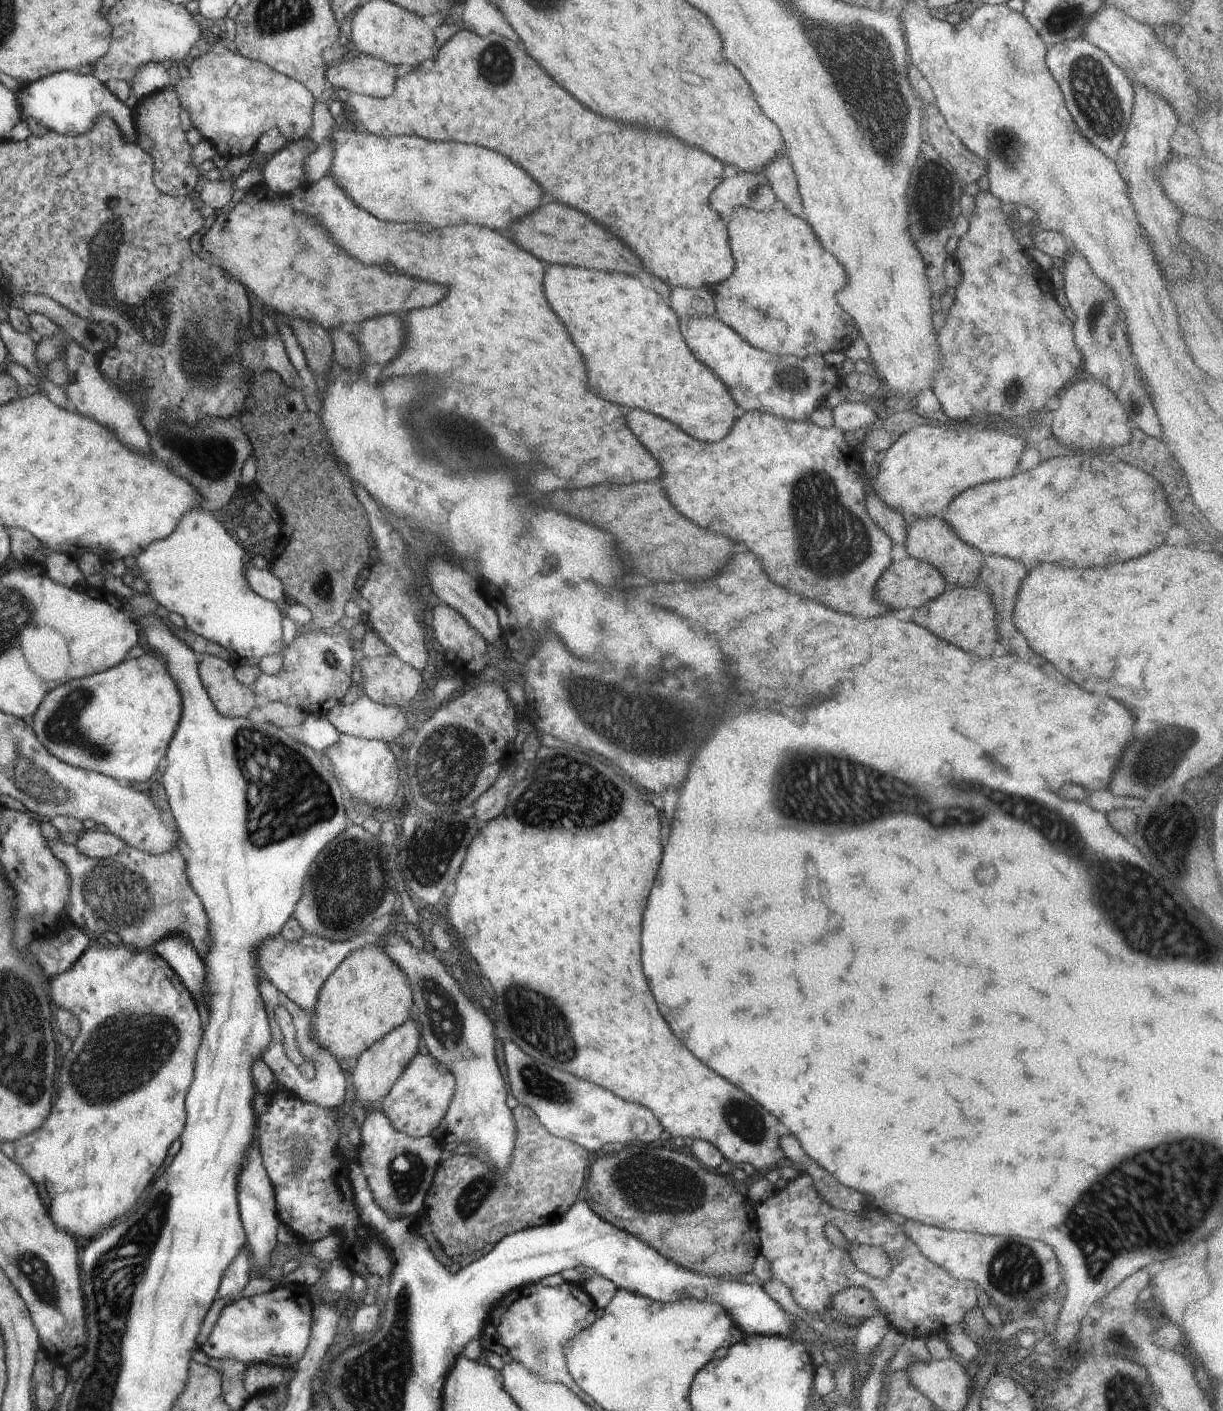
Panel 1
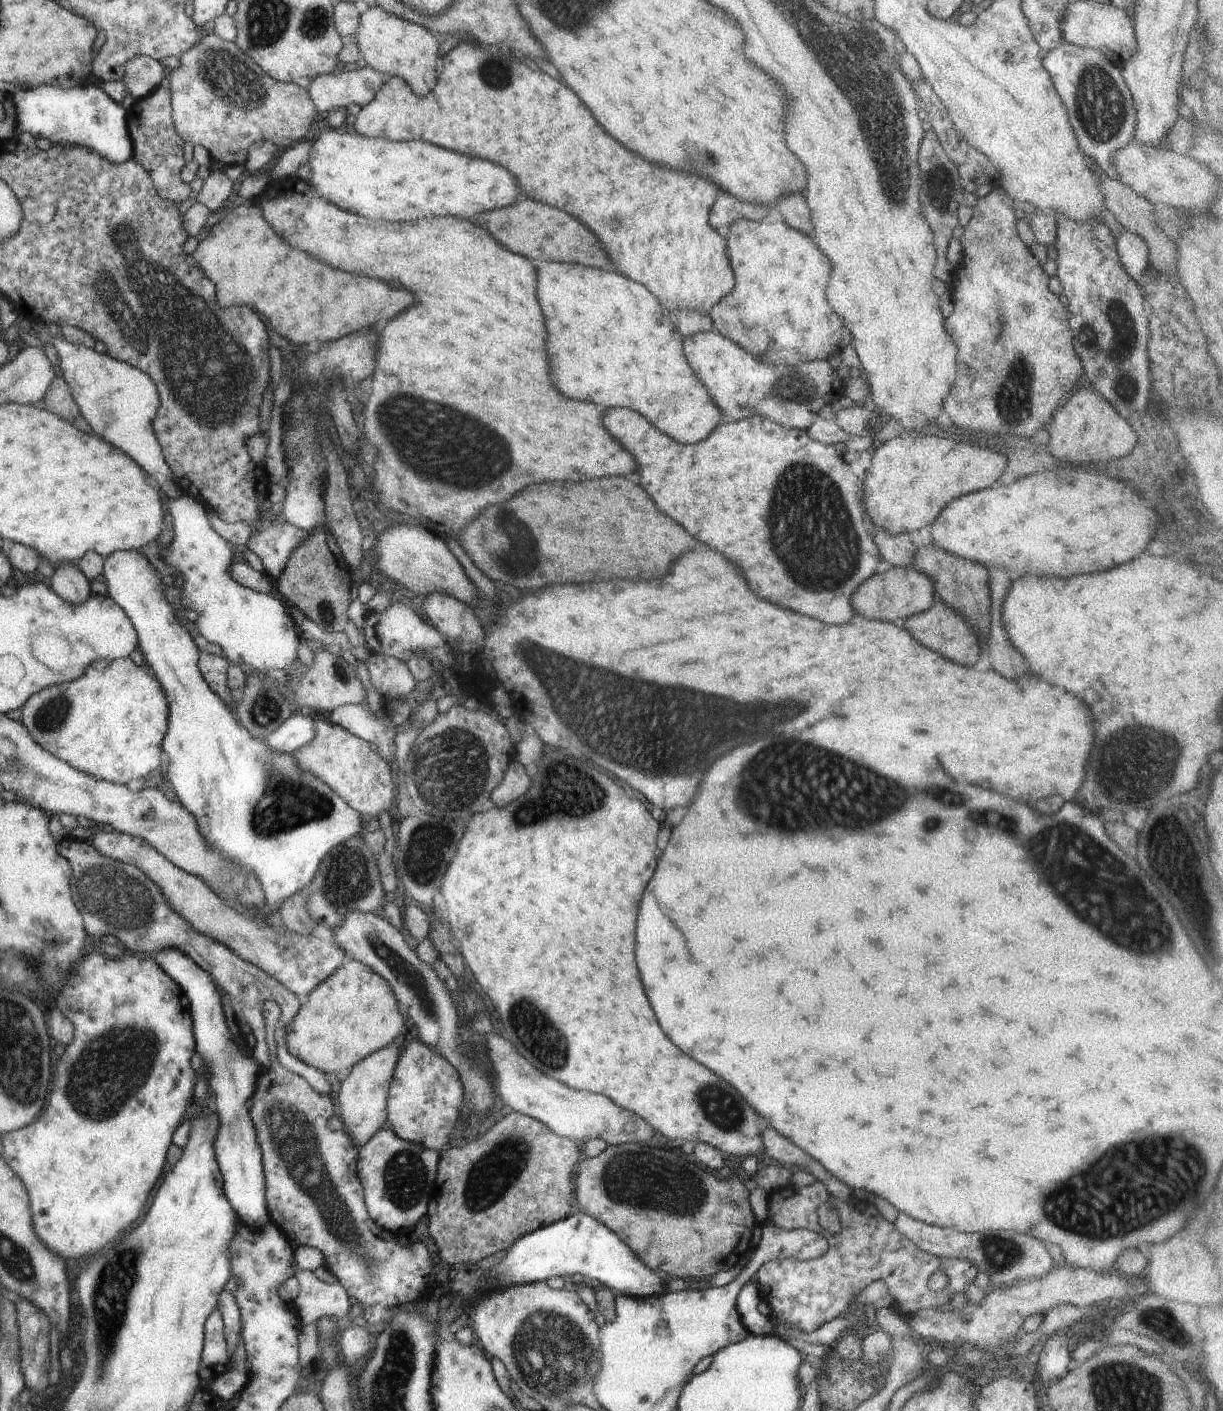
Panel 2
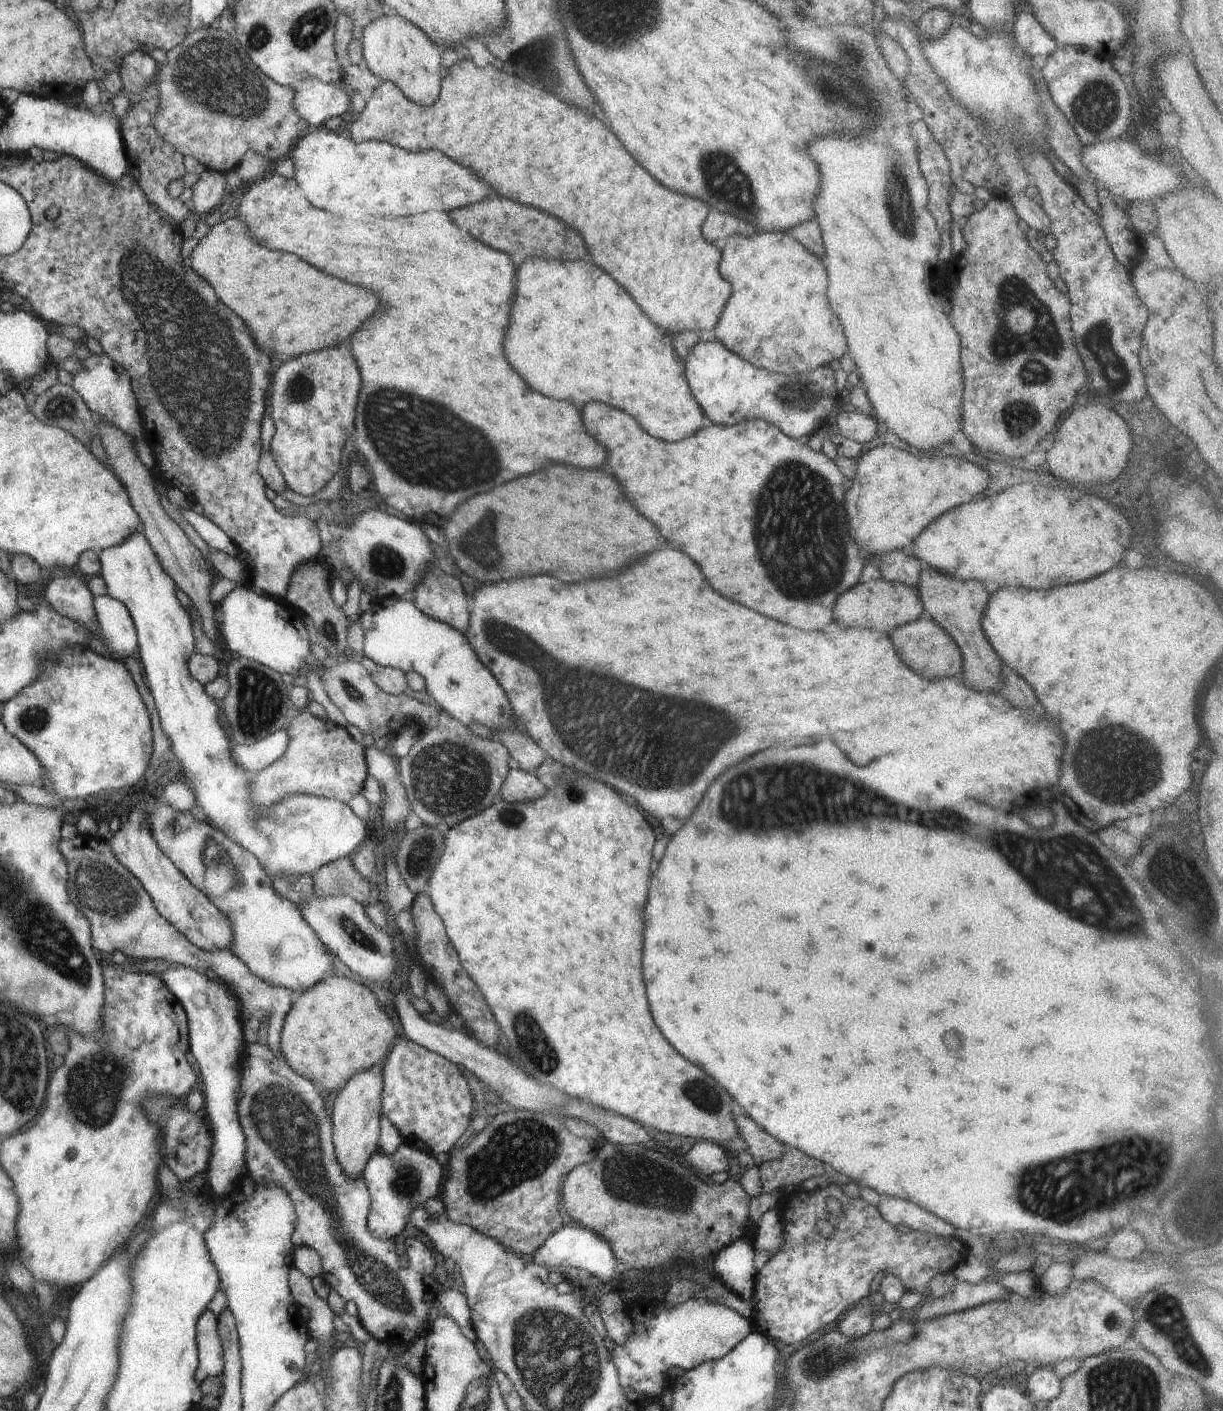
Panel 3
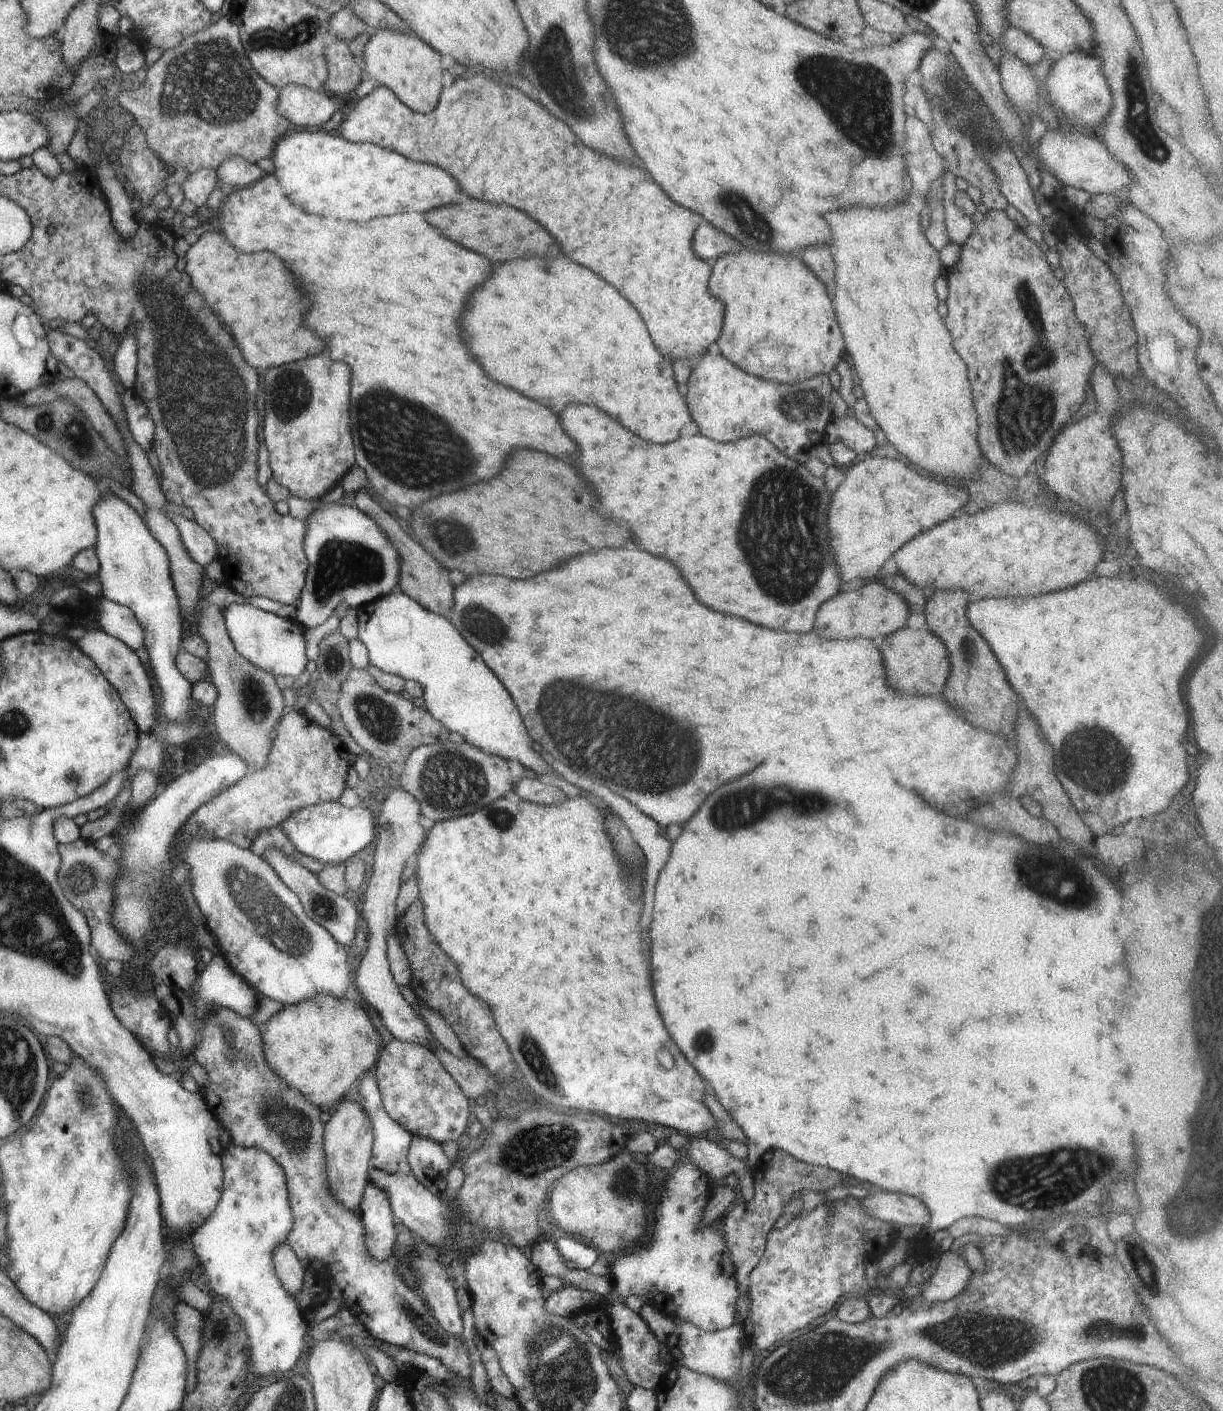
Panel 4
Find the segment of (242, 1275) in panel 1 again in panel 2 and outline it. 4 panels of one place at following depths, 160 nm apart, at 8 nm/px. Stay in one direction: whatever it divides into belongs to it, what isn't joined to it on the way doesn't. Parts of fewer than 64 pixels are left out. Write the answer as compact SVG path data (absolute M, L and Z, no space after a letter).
M222 1292L218 1297L217 1309L220 1311L223 1320L224 1336L227 1344L228 1365L225 1369L236 1370L236 1367L231 1367L231 1361L234 1358L234 1354L236 1354L238 1342L240 1342L242 1321L233 1293Z

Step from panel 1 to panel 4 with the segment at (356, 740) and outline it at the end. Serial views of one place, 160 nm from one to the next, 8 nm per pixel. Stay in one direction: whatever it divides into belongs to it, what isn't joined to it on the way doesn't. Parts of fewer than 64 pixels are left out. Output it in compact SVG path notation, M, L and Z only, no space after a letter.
M287 709L275 726L276 738L271 742L271 751L266 768L261 771L249 772L240 782L224 789L218 796L198 807L190 818L181 826L179 844L186 845L191 838L224 839L237 847L249 849L260 829L280 825L300 809L311 807L323 802L336 802L342 796L345 787L346 772L350 766L350 754L343 742L330 728L321 727L300 711Z

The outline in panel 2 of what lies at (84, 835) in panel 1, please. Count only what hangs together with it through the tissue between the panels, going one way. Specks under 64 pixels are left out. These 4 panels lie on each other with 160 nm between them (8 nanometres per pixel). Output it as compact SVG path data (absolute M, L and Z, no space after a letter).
M118 831L100 832L94 835L90 843L107 857L137 866L160 889L167 905L187 920L196 932L227 946L242 960L266 971L266 974L281 982L302 1001L339 969L346 956L350 958L350 954L344 953L330 934L318 938L312 933L299 935L285 928L278 932L268 925L262 925L262 920L256 921L244 916L214 894L201 878L178 868L140 837Z

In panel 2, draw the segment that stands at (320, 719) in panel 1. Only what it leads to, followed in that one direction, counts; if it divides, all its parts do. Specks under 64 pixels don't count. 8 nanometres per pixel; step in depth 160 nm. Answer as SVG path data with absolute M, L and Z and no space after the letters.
M313 714L288 717L276 730L265 736L265 745L274 753L290 755L313 737L313 720Z

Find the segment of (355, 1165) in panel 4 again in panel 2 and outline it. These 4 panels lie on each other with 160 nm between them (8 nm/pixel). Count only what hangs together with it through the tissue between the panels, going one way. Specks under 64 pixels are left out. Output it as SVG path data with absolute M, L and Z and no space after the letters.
M400 1039L388 1047L384 1047L355 1064L340 1083L338 1104L340 1118L344 1124L344 1134L358 1150L382 1128L387 1126L387 1098L399 1052L405 1042Z

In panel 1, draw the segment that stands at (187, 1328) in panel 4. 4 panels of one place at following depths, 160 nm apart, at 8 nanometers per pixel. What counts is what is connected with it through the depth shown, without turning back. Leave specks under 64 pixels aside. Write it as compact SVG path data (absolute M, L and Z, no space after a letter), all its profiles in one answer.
M298 1285L278 1286L273 1291L224 1306L208 1339L198 1346L209 1358L234 1359L245 1365L267 1364L282 1369L298 1364L309 1343L313 1302L307 1289Z

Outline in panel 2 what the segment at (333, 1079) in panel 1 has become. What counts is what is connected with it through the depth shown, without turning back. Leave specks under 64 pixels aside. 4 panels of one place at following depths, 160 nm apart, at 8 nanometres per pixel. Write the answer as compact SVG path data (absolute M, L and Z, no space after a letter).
M71 836L58 841L57 849L71 864L72 898L82 915L86 934L98 940L104 936L116 936L126 951L143 957L164 949L178 949L191 958L194 964L202 967L211 976L220 992L230 995L239 1037L249 1053L264 1068L269 1067L271 1060L265 1039L265 1018L261 1010L264 1002L274 1001L281 1010L280 1020L275 1028L279 1064L305 1078L320 1094L328 1095L332 1077L308 1066L287 1049L286 1029L299 1011L302 1003L299 997L266 974L266 971L236 956L227 946L196 932L187 920L167 905L160 889L137 866L107 857L99 853L89 840L77 841Z

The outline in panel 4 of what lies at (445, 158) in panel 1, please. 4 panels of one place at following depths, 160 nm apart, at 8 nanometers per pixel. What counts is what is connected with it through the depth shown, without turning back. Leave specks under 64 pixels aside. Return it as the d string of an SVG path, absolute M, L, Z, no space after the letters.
M306 128L291 129L275 144L270 156L273 164L273 174L280 184L284 194L298 206L300 210L324 218L344 218L352 222L368 222L374 216L390 216L390 214L402 214L402 212L428 212L432 208L452 204L456 202L458 184L450 174L444 170L420 164L402 158L400 154L389 150L382 150L375 144L351 143L338 132L328 132L322 129L309 130Z

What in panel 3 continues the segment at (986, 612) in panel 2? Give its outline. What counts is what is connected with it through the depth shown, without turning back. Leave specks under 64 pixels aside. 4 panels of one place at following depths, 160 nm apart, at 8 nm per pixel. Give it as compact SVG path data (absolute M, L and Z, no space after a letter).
M926 566L919 576L916 592L923 604L923 610L930 614L959 646L963 658L960 674L963 683L973 691L990 690L999 694L1003 680L1003 664L981 627L983 610L988 602L988 592L980 581L959 581L946 573L940 573Z

